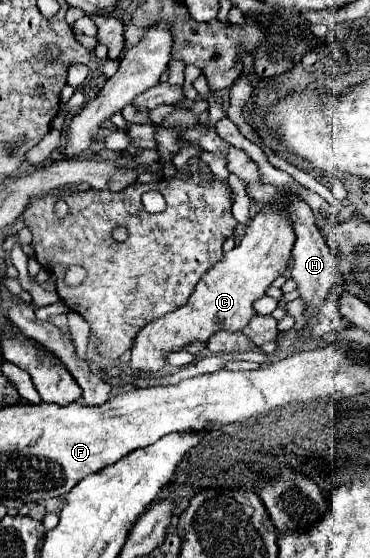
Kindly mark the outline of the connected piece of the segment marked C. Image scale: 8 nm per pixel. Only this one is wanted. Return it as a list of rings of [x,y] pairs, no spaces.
[[[281,204],[263,206],[249,220],[239,244],[231,252],[225,252],[223,258],[201,276],[189,302],[179,310],[153,320],[137,334],[137,342],[131,348],[131,368],[157,376],[167,364],[165,354],[185,350],[193,342],[207,342],[217,330],[243,330],[251,316],[255,316],[253,302],[261,298],[267,286],[287,270],[293,242],[295,234],[287,210]]]

